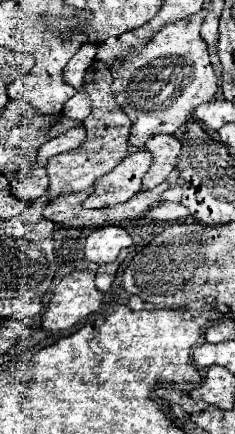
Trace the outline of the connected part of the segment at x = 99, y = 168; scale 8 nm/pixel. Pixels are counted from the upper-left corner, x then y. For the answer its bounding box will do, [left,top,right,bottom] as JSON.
[48,60,130,192]

